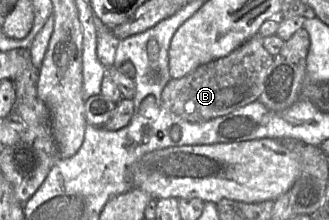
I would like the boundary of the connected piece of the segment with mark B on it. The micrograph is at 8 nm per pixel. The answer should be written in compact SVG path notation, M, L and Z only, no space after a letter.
M257 33L229 55L200 65L179 79L171 79L162 91L162 102L170 112L191 123L204 123L227 115L256 101L264 86L272 56Z

